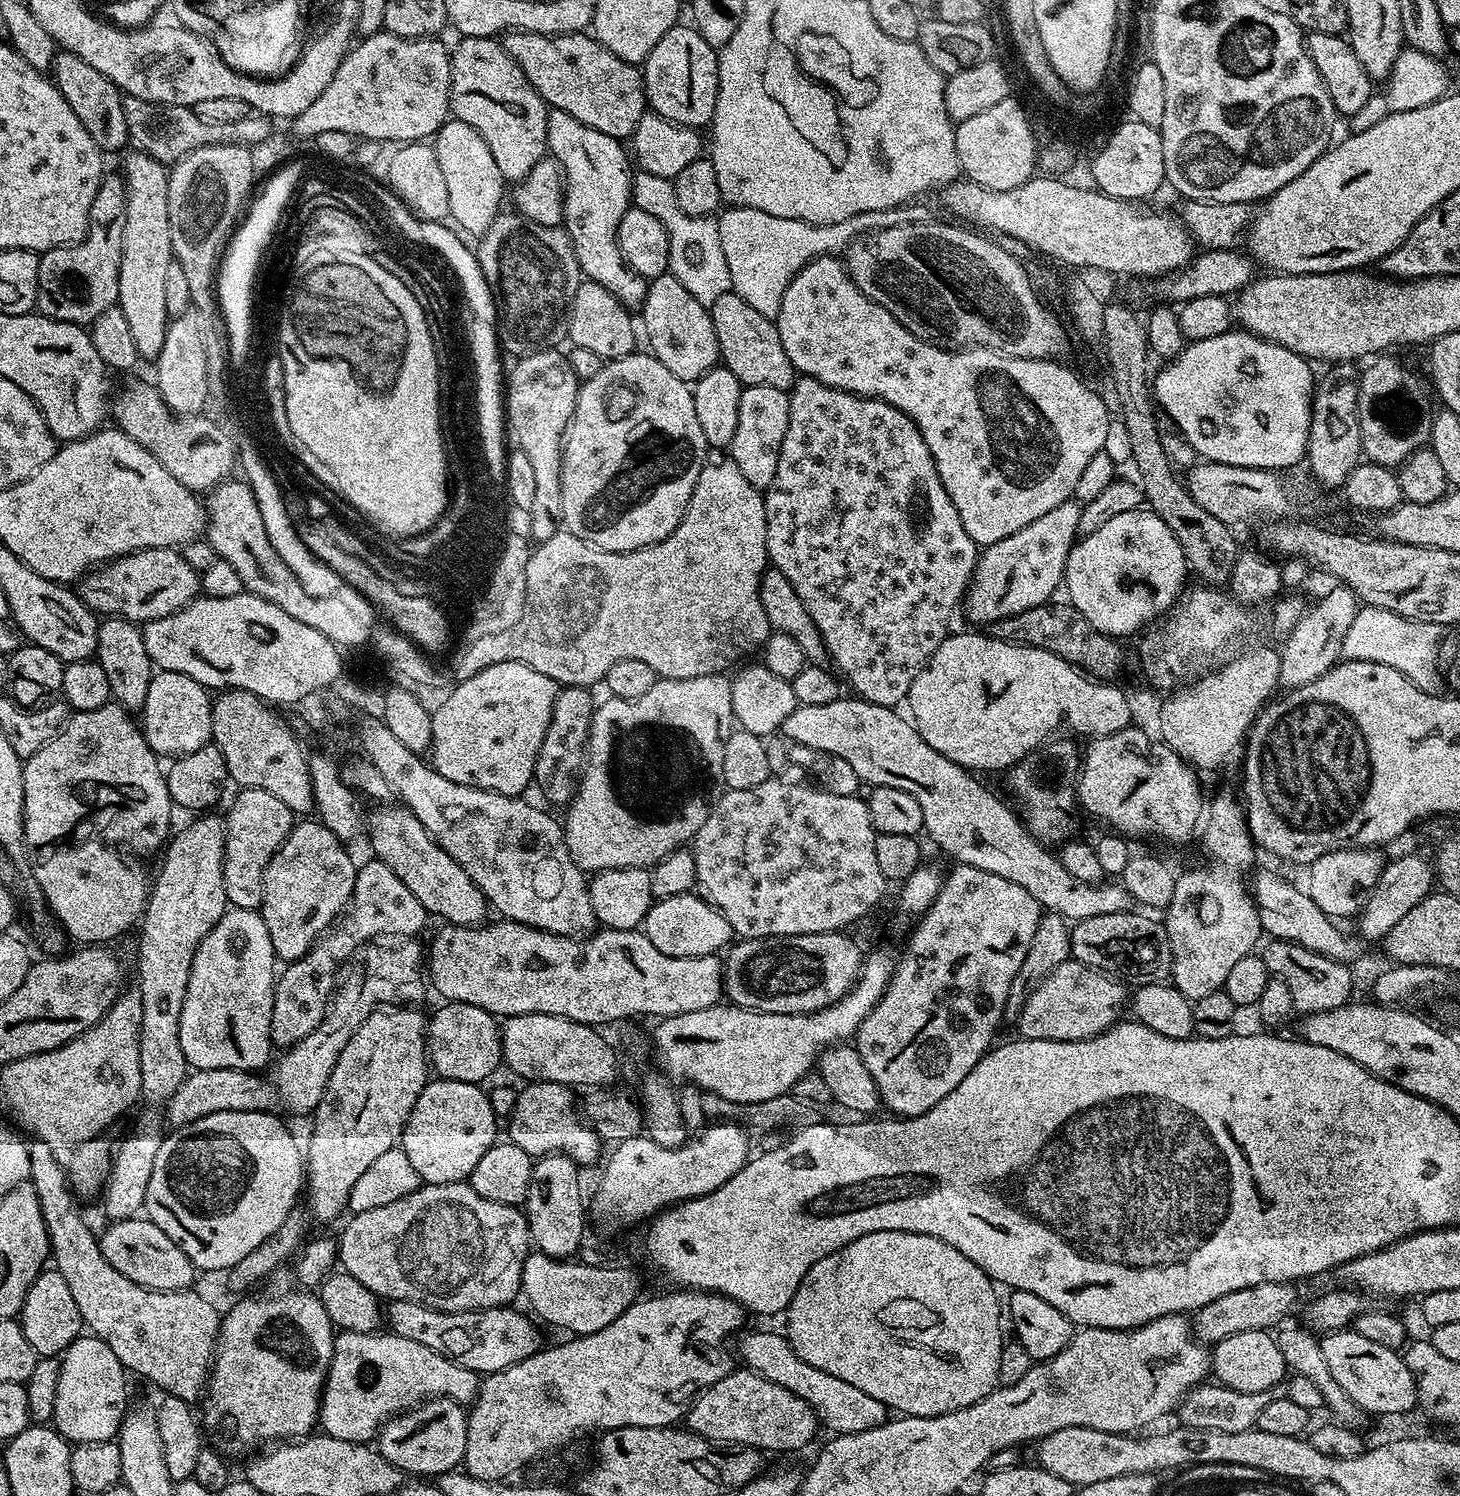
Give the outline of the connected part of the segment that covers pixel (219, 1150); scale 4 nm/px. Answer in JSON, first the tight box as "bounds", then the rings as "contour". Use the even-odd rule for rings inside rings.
{"bounds":[143,1111,306,1273],"contour":[[[271,1111],[206,1114],[206,1118],[198,1118],[189,1124],[179,1125],[172,1130],[172,1133],[169,1131],[158,1150],[158,1159],[154,1162],[154,1170],[150,1174],[150,1186],[146,1186],[143,1211],[146,1213],[147,1219],[152,1220],[154,1226],[158,1226],[158,1230],[163,1230],[170,1237],[170,1242],[177,1244],[182,1250],[182,1254],[186,1254],[186,1258],[190,1258],[192,1265],[201,1273],[220,1271],[223,1273],[238,1262],[242,1262],[242,1258],[246,1258],[246,1254],[250,1254],[250,1250],[262,1246],[262,1242],[266,1242],[266,1238],[270,1238],[270,1234],[274,1234],[274,1230],[278,1230],[278,1226],[282,1226],[282,1222],[297,1207],[296,1199],[299,1196],[301,1199],[302,1189],[306,1184],[306,1156],[302,1151],[301,1141],[299,1144],[292,1137],[291,1130],[278,1117],[272,1115],[276,1114]]]}

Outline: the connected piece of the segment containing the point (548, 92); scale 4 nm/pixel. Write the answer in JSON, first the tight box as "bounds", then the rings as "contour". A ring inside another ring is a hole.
{"bounds":[502,30,648,142],"contour":[[[512,30],[503,37],[502,43],[508,53],[520,63],[526,78],[538,90],[549,109],[557,108],[570,118],[578,118],[578,122],[586,122],[586,126],[594,126],[594,130],[602,130],[602,134],[610,134],[610,138],[624,142],[631,137],[632,131],[644,117],[648,99],[644,93],[644,74],[637,65],[622,62],[618,54],[610,54],[606,46],[602,46],[595,35],[587,31],[565,32],[559,36],[543,36],[541,32],[521,32]]]}

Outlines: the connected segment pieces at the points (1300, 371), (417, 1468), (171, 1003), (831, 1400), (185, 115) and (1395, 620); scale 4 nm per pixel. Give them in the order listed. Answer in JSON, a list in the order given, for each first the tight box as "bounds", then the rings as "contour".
[{"bounds":[1154,330,1314,470],"contour":[[[1229,330],[1218,334],[1214,338],[1205,340],[1193,340],[1185,347],[1175,359],[1169,359],[1164,369],[1154,376],[1154,400],[1160,404],[1163,415],[1169,416],[1178,426],[1178,430],[1190,442],[1197,457],[1213,464],[1229,464],[1230,466],[1242,466],[1243,468],[1266,468],[1269,470],[1285,470],[1292,468],[1296,463],[1305,459],[1308,450],[1308,435],[1312,429],[1312,414],[1314,411],[1314,379],[1312,380],[1313,365],[1304,357],[1286,350],[1286,346],[1264,340],[1261,336],[1255,336],[1252,332],[1243,330]]]},{"bounds":[378,1396,468,1478],"contour":[[[438,1396],[384,1423],[378,1433],[378,1451],[386,1462],[398,1466],[405,1474],[413,1472],[416,1478],[435,1478],[463,1465],[467,1433],[468,1412],[465,1405],[448,1396]]]},{"bounds":[136,814,228,1105],"contour":[[[200,814],[189,828],[173,835],[163,849],[164,861],[160,873],[151,881],[148,902],[144,914],[138,921],[140,945],[136,948],[136,972],[140,975],[138,991],[142,998],[142,1026],[138,1046],[138,1066],[142,1070],[140,1095],[152,1104],[167,1105],[168,1099],[182,1086],[188,1077],[190,1065],[186,1054],[182,1054],[182,1042],[178,1042],[178,1018],[182,1012],[182,998],[186,994],[186,982],[190,976],[190,962],[194,960],[194,950],[214,928],[218,918],[228,911],[224,885],[224,821],[218,815]]]},{"bounds":[739,1332,889,1436],"contour":[[[747,1332],[739,1337],[743,1367],[770,1382],[778,1382],[778,1386],[786,1386],[786,1390],[790,1390],[792,1394],[798,1394],[798,1398],[802,1398],[802,1402],[806,1402],[806,1406],[814,1410],[817,1421],[823,1427],[825,1424],[829,1428],[829,1433],[837,1436],[862,1434],[862,1430],[874,1430],[874,1426],[882,1426],[889,1419],[888,1405],[878,1402],[878,1398],[858,1390],[858,1386],[850,1386],[846,1378],[834,1378],[834,1374],[826,1374],[826,1370],[817,1370],[810,1366],[810,1362],[802,1362],[802,1358],[798,1358],[798,1354],[789,1344],[787,1335],[779,1336],[776,1332]]]},{"bounds":[123,95,272,166],"contour":[[[129,95],[124,96],[123,110],[126,115],[129,141],[139,151],[166,166],[206,145],[242,145],[251,148],[266,140],[272,131],[271,119],[262,114],[250,114],[246,119],[238,119],[237,122],[203,122],[190,106],[150,102]]]},{"bounds":[1341,605,1443,693],"contour":[[[1363,605],[1357,609],[1355,618],[1346,632],[1341,655],[1347,660],[1378,662],[1379,665],[1393,666],[1422,691],[1437,693],[1441,689],[1438,658],[1443,632],[1443,625],[1418,623],[1416,620],[1402,618],[1393,611]]]}]

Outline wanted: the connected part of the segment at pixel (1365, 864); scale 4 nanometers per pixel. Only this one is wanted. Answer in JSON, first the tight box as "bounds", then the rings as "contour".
{"bounds":[1306,848,1382,918],"contour":[[[1343,848],[1319,856],[1307,869],[1306,883],[1308,897],[1316,903],[1318,910],[1333,918],[1355,917],[1380,878],[1382,859],[1378,853],[1370,848]]]}

